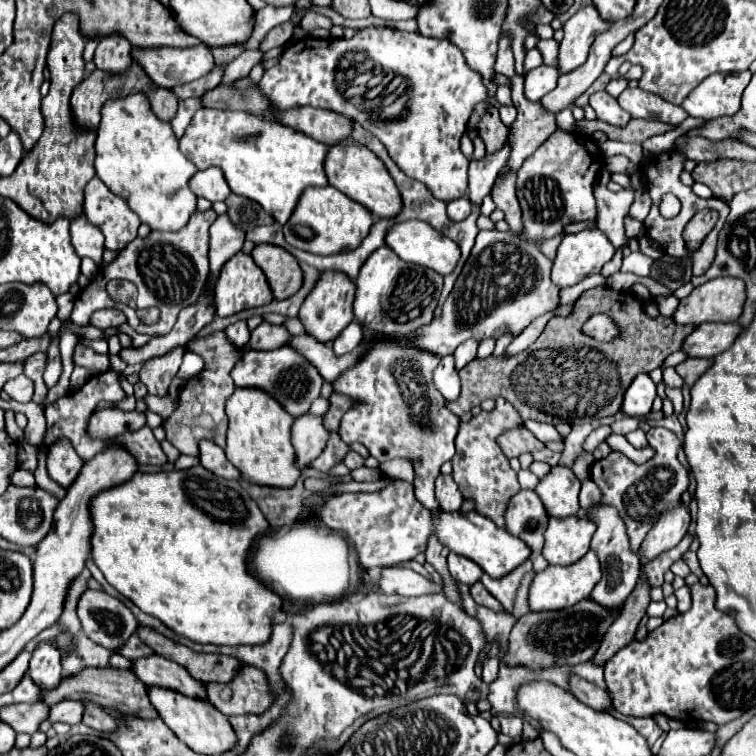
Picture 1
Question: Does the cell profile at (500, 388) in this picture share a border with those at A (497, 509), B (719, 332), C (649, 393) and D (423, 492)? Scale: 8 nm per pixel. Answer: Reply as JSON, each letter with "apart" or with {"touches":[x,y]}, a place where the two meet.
{"A":{"touches":[512,406]},"B":{"touches":[685,337]},"C":{"touches":[628,386]},"D":{"touches":[451,410]}}

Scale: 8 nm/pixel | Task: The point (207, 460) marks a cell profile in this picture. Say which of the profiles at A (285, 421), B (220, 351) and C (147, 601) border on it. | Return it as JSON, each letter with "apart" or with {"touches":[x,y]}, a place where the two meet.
{"A":{"touches":[232,465]},"B":{"touches":[209,440]},"C":{"touches":[217,474]}}

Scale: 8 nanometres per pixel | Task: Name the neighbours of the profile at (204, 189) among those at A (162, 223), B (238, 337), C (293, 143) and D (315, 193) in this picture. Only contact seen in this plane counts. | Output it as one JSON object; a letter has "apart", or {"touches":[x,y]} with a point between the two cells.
{"A":{"touches":[189,185]},"B":"apart","C":{"touches":[220,171]},"D":"apart"}

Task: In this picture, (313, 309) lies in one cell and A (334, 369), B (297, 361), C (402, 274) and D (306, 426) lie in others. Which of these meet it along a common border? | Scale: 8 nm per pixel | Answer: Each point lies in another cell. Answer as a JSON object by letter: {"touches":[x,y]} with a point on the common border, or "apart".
{"A":{"touches":[315,338]},"B":"apart","C":{"touches":[353,301]},"D":"apart"}

